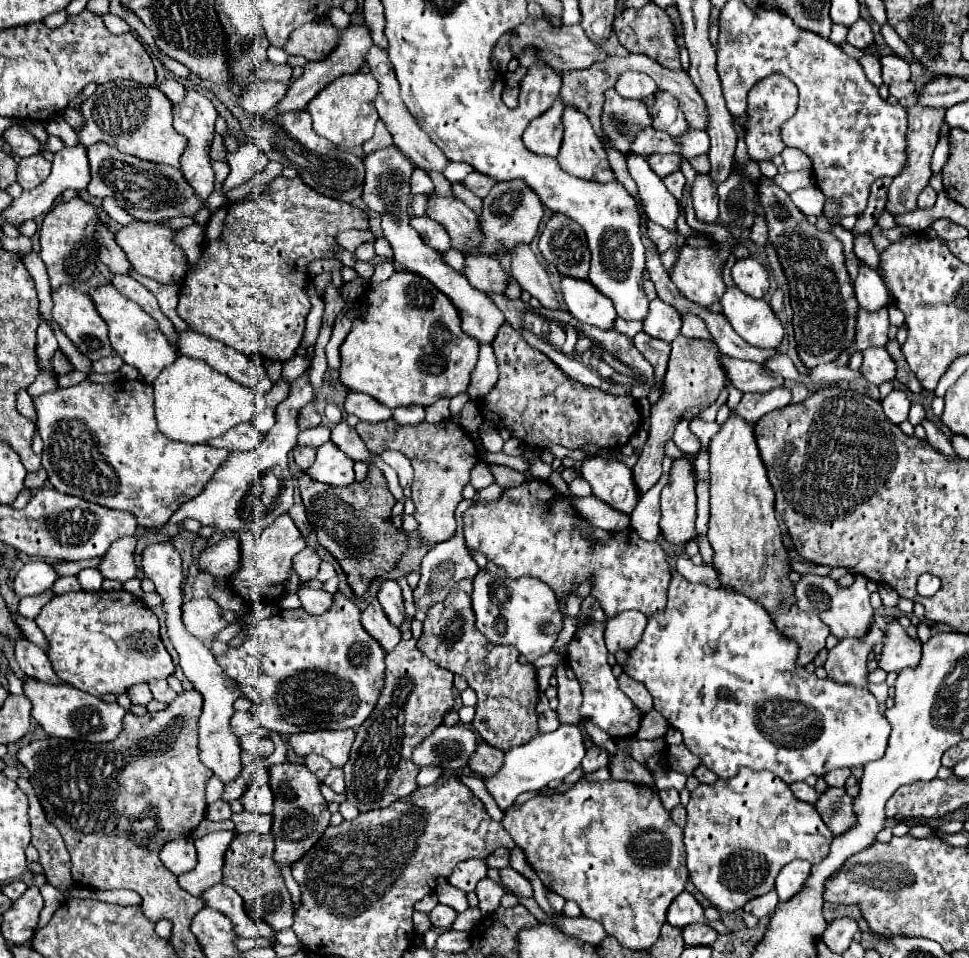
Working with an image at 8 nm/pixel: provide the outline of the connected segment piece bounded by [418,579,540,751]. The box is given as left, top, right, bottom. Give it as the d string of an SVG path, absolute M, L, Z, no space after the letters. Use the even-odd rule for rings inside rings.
M466 579L466 597L462 601L456 591L452 591L442 603L428 609L424 619L424 633L418 639L418 647L424 655L436 661L440 667L448 669L454 675L462 675L468 681L468 687L474 689L478 703L476 715L472 721L474 731L492 747L508 751L512 747L524 745L538 733L538 683L536 667L530 663L518 661L518 651L510 645L490 643L474 625L474 611L470 605L472 579Z

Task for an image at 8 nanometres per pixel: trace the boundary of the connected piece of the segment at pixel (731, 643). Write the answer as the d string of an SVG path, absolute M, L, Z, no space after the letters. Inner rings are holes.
M674 571L664 613L648 617L642 639L636 649L628 651L622 671L644 683L654 699L654 709L672 727L682 731L686 749L718 777L734 777L740 767L752 771L768 769L790 785L810 775L822 777L838 767L862 767L868 761L880 759L890 729L874 695L868 689L818 679L800 667L796 657L798 645L780 637L758 601L726 589L690 583Z

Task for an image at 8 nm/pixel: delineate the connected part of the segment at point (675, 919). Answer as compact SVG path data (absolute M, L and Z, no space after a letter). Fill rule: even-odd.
M682 891L674 901L672 905L668 907L668 915L666 915L666 921L670 925L676 925L676 927L686 927L686 925L692 925L692 923L706 923L710 925L710 921L704 917L704 909L702 905L694 899L692 893L688 891Z

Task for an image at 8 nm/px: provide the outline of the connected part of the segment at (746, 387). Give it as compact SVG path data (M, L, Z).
M720 357L720 363L728 381L742 393L766 393L784 383L784 379L778 373L768 373L762 365L756 365L752 361Z

